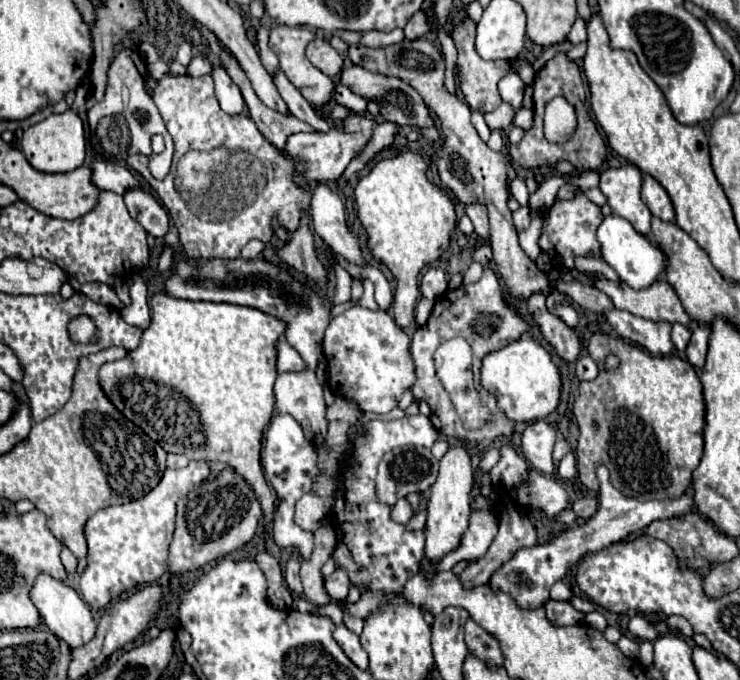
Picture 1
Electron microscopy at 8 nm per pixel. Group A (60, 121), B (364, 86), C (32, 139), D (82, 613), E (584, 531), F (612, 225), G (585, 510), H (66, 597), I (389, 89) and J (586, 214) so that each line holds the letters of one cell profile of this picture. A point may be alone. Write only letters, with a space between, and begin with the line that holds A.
A C
B I
D H
E
F
G
J

